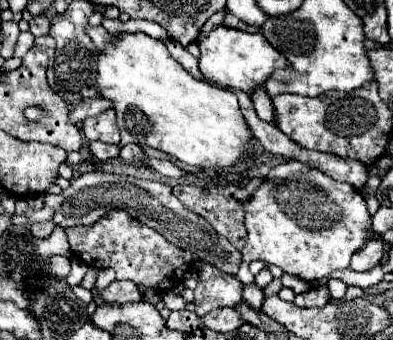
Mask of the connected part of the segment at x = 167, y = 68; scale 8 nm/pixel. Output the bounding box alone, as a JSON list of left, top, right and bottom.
[98,33,258,171]

